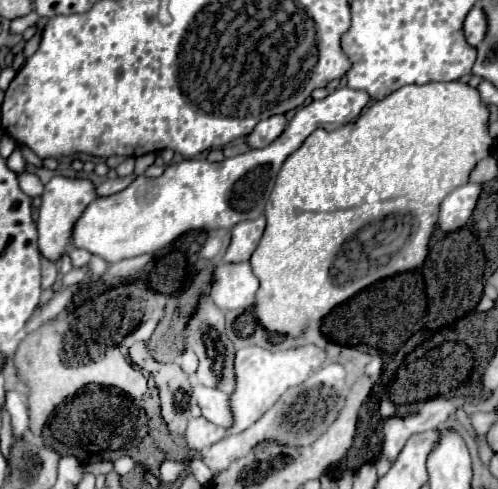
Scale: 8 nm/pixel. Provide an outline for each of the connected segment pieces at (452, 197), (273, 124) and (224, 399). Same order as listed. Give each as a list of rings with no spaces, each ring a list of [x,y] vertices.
[[[465,184],[453,190],[441,204],[439,212],[439,228],[443,232],[455,232],[465,226],[477,206],[481,194],[481,184]]]
[[[271,116],[267,120],[261,120],[255,130],[247,136],[247,144],[251,148],[265,148],[271,142],[275,142],[283,130],[287,128],[287,118],[285,116]]]
[[[195,386],[193,388],[193,400],[201,406],[201,414],[211,420],[217,426],[231,428],[233,426],[233,414],[229,406],[229,396],[225,392],[219,392],[215,388],[207,386]]]

